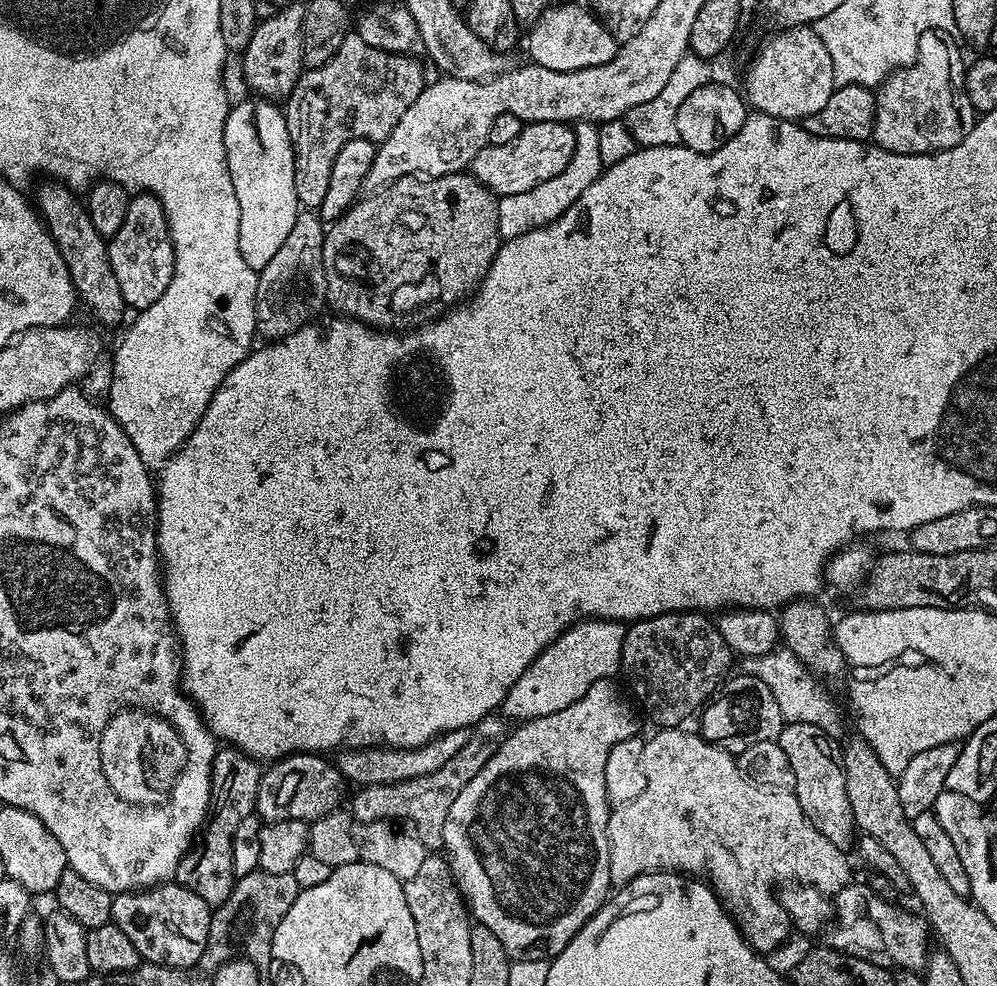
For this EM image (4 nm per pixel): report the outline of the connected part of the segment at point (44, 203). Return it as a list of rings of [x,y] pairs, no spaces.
[[[51,178],[41,179],[36,188],[34,204],[42,217],[44,227],[54,238],[58,250],[62,254],[62,262],[66,262],[66,270],[70,270],[70,282],[76,287],[76,294],[81,305],[92,311],[92,316],[100,324],[116,324],[126,313],[126,305],[122,298],[122,289],[118,287],[118,277],[110,267],[108,240],[94,230],[94,222],[90,222],[90,214],[85,201],[80,200],[75,191],[68,185]]]

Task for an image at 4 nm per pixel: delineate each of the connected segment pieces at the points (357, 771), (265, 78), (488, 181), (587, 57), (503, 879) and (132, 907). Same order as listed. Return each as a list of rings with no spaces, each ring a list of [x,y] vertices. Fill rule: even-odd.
[[[467,728],[442,732],[430,742],[417,748],[348,748],[341,751],[340,757],[335,757],[334,763],[344,776],[345,781],[352,786],[365,784],[397,784],[406,782],[410,778],[422,778],[426,774],[434,774],[441,766],[446,766],[462,746],[466,746],[470,732]],[[344,752],[344,753],[343,753]]]
[[[288,4],[277,10],[273,16],[259,21],[245,46],[244,80],[253,88],[255,95],[261,100],[273,102],[287,101],[292,95],[294,86],[300,81],[304,51],[302,50],[302,26],[304,25],[304,4]]]
[[[534,122],[525,123],[518,138],[506,142],[503,146],[489,144],[475,156],[470,165],[471,175],[482,186],[486,186],[492,195],[499,198],[510,194],[522,194],[526,190],[534,190],[534,186],[542,186],[542,182],[550,182],[566,166],[570,166],[570,158],[574,158],[576,149],[576,133],[571,123]]]
[[[564,2],[559,3],[553,9],[548,9],[545,11],[543,15],[540,16],[538,21],[536,21],[534,25],[529,29],[529,32],[530,36],[528,38],[527,35],[526,38],[526,44],[528,40],[528,52],[530,54],[529,59],[535,64],[542,65],[544,69],[557,70],[561,71],[562,73],[569,72],[570,70],[590,69],[592,66],[600,66],[605,62],[610,62],[611,58],[614,58],[614,56],[617,54],[617,50],[620,45],[620,42],[616,40],[608,30],[606,30],[604,24],[601,23],[600,20],[597,20],[597,18],[587,7],[584,7],[583,5],[580,7],[576,4],[564,4]]]
[[[615,679],[599,680],[578,698],[578,702],[570,702],[566,710],[558,710],[558,714],[546,714],[546,718],[534,718],[523,721],[519,726],[513,727],[508,737],[498,746],[494,758],[462,786],[462,794],[454,798],[450,806],[450,814],[446,814],[446,826],[444,827],[444,847],[446,859],[452,867],[452,876],[456,885],[460,887],[460,895],[468,906],[471,919],[477,924],[486,926],[491,930],[498,942],[502,942],[504,949],[508,951],[509,957],[523,958],[526,960],[542,960],[557,956],[574,938],[582,926],[586,926],[589,918],[596,913],[604,901],[610,895],[613,887],[610,878],[610,846],[608,845],[608,818],[610,805],[606,792],[606,760],[610,750],[618,742],[623,742],[631,736],[637,735],[635,728],[636,720],[632,717],[632,708],[624,701],[622,693],[616,689]]]
[[[169,882],[166,884],[157,884],[154,888],[146,888],[134,892],[121,892],[113,895],[111,923],[116,924],[118,930],[122,930],[122,934],[126,934],[126,938],[130,938],[130,943],[133,944],[134,950],[138,950],[141,961],[150,964],[161,964],[167,968],[186,968],[192,970],[195,969],[199,959],[203,957],[204,951],[207,950],[207,938],[210,934],[212,913],[213,909],[206,902],[202,902],[202,898],[198,898],[198,894],[194,894],[194,890],[186,890],[178,883]]]

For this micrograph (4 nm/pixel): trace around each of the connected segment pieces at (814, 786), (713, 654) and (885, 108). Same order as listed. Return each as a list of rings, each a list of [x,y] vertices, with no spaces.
[[[797,720],[785,723],[780,731],[779,741],[790,766],[794,766],[795,794],[808,821],[822,834],[834,842],[834,846],[845,850],[858,836],[854,810],[850,810],[850,794],[846,790],[846,774],[843,759],[832,749],[832,740],[823,732],[819,723],[811,720]]]
[[[667,612],[633,621],[626,629],[623,640],[621,671],[625,675],[641,708],[660,728],[679,728],[703,709],[718,685],[729,675],[728,667],[734,661],[732,648],[722,638],[719,627],[712,624],[703,612]]]
[[[948,34],[939,38],[941,40],[933,44],[925,43],[913,64],[893,72],[879,85],[875,93],[876,121],[871,135],[876,147],[903,156],[941,152],[943,148],[958,146],[976,124],[978,113],[972,109],[964,85],[966,60],[960,57],[961,45]]]

